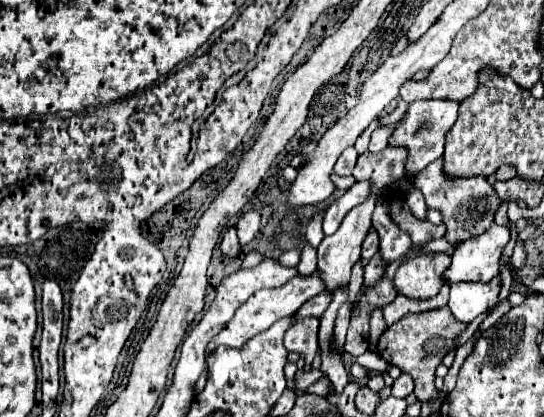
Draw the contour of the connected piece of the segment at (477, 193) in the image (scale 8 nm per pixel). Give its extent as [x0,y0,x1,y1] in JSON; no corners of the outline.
[413,158,499,242]

